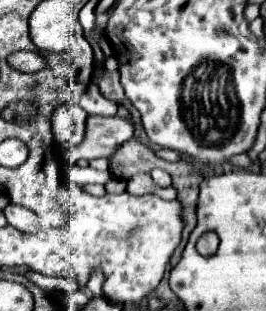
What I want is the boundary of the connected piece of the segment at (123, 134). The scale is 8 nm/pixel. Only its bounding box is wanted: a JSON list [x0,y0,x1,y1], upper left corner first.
[72,115,134,161]

